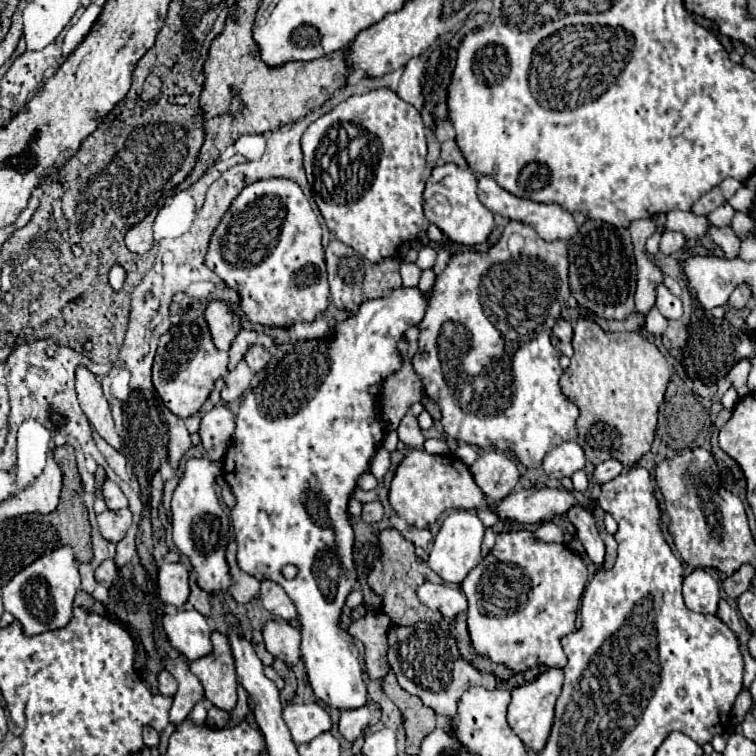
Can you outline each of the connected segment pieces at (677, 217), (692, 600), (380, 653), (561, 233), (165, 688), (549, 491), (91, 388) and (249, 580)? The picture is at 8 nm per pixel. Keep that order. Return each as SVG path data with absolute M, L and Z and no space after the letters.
M671 210L665 216L667 216L665 230L679 232L685 238L701 238L709 230L709 220L705 216L695 216L683 210Z
M693 570L683 580L683 598L689 610L701 614L715 614L721 592L717 580L705 570Z
M367 614L349 624L349 634L365 644L365 672L371 680L381 680L389 672L387 664L387 628L391 620L385 614Z
M479 176L477 196L483 202L483 206L487 206L491 212L501 214L503 218L509 218L509 220L517 220L517 222L529 224L547 242L553 242L553 240L569 240L577 232L577 224L575 224L571 212L567 212L559 204L539 204L539 202L533 202L533 200L527 200L527 198L517 198L517 196L509 194L507 190L499 188L495 184L495 180L491 180L489 176Z
M161 670L161 674L157 676L159 678L159 692L163 696L173 696L177 692L177 680L173 678L171 672L167 670Z
M527 488L509 494L503 502L497 504L497 514L501 518L537 524L555 518L557 514L565 514L571 504L575 504L575 496L567 490L553 490L553 488Z
M77 366L75 370L75 388L77 388L77 396L79 396L79 404L85 412L85 416L89 418L91 426L103 436L103 440L107 440L113 448L121 448L121 438L115 432L115 424L111 418L111 408L107 398L103 396L101 384L97 382L95 374L89 372L85 366Z
M231 542L227 546L227 562L231 568L231 576L235 576L235 584L228 590L233 599L240 604L246 604L259 594L259 580L243 572L237 564L237 544Z

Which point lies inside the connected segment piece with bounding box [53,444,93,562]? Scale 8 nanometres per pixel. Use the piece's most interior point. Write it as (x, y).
(74, 531)

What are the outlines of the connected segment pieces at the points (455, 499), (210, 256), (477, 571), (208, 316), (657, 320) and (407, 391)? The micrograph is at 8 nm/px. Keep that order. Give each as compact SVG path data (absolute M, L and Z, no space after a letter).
M411 450L399 462L389 488L389 504L413 528L431 526L445 510L477 510L485 506L485 496L475 484L469 468L455 456L435 456L425 450Z
M271 178L245 186L211 234L205 266L239 294L239 308L253 324L291 328L295 322L313 322L329 306L321 226L293 180Z
M507 530L497 534L497 542L491 552L461 582L461 590L469 602L467 624L475 652L479 656L487 656L495 664L511 668L513 672L525 672L539 664L565 668L567 656L561 648L561 638L575 630L575 618L585 584L587 566L569 546L539 542L529 530Z
M209 302L205 308L205 320L211 332L211 340L219 350L229 350L233 338L239 332L239 318L229 312L225 302Z
M651 308L651 312L647 314L647 320L645 320L645 330L651 336L661 338L665 334L665 330L667 330L667 318L661 316L661 312L657 308Z
M399 340L397 352L403 358L403 364L397 372L389 374L385 380L385 388L379 396L379 410L385 422L385 430L397 430L401 418L409 410L411 404L421 402L423 384L415 376L411 360L407 358L407 340Z

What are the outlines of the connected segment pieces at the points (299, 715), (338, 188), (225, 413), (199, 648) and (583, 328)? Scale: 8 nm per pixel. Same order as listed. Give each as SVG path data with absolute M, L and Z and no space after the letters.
M289 704L283 708L283 720L289 726L295 744L311 742L323 732L329 732L331 718L319 704Z
M389 88L351 96L331 112L317 118L307 128L301 148L313 200L319 206L329 232L369 262L379 264L385 258L397 258L403 242L415 242L417 236L427 230L429 222L425 220L421 208L425 180L431 174L427 164L425 124L421 114Z
M225 404L215 406L211 412L201 414L199 436L211 460L221 460L231 444L235 430L235 416Z
M179 610L177 614L163 616L163 630L171 646L189 660L197 660L211 652L211 628L207 618L197 610Z
M579 318L573 330L575 354L559 384L563 394L581 412L577 420L577 444L593 464L613 458L629 470L651 448L659 404L663 402L663 394L671 378L669 364L663 354L639 332L611 340L611 336L595 322L585 318Z

